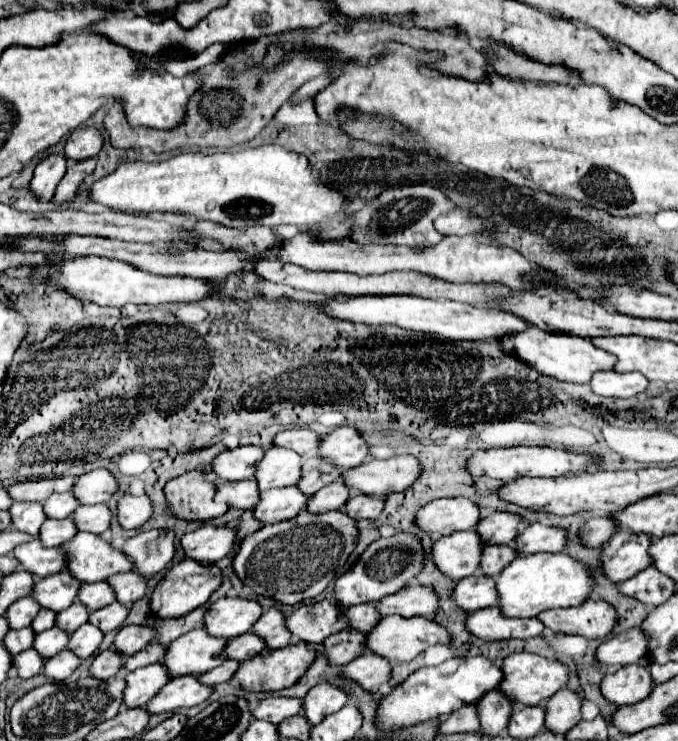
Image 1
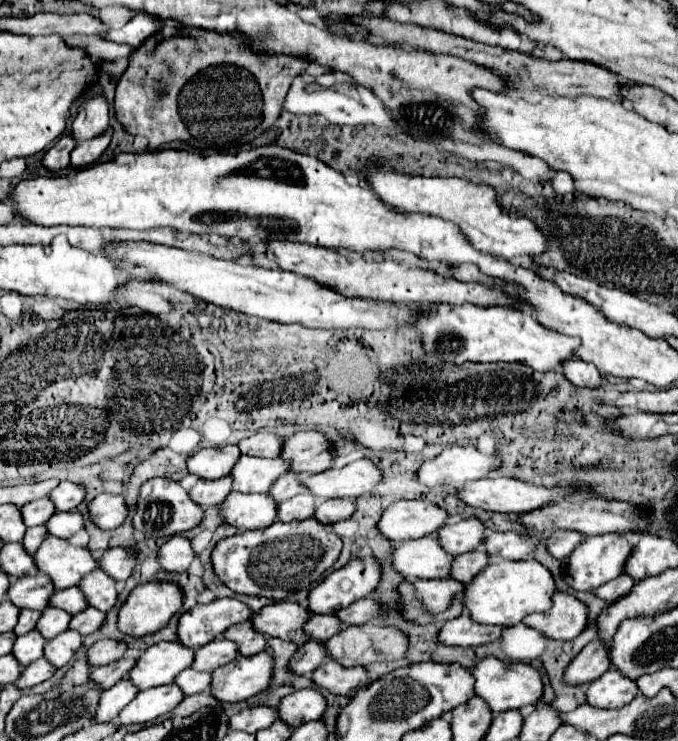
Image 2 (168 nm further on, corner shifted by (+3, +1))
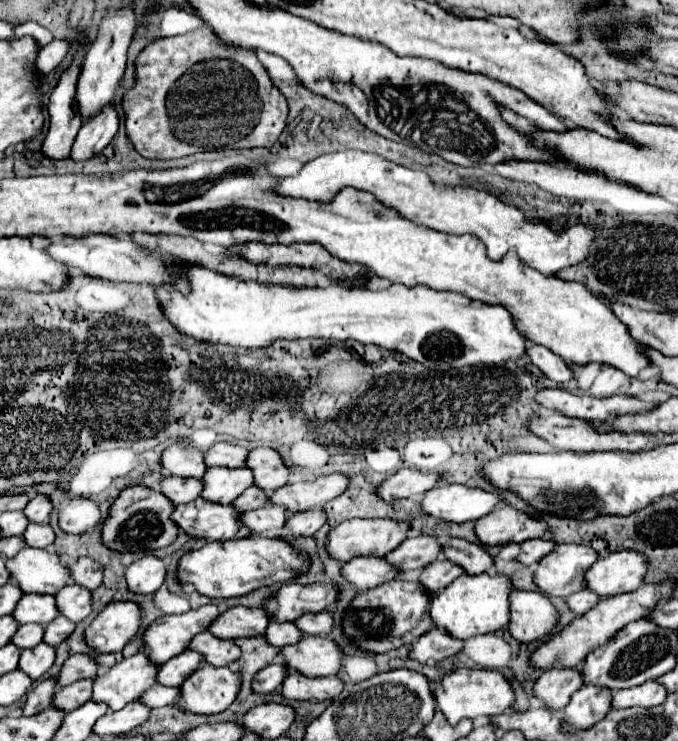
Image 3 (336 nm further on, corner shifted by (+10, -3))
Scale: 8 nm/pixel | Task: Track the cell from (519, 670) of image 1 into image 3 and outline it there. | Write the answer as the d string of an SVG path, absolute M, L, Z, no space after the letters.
M456 669L444 675L438 689L434 689L436 705L446 715L450 725L456 725L460 719L476 719L476 717L496 717L502 715L504 709L512 707L516 701L516 693L510 681L492 669Z

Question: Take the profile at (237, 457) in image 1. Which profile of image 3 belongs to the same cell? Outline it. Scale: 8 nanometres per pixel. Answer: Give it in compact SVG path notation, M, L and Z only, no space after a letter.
M176 443L170 449L166 449L162 455L162 465L170 475L176 477L202 479L208 471L208 465L204 463L204 453L184 443Z

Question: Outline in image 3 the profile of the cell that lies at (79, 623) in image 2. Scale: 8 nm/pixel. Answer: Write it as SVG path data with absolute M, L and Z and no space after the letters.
M58 615L58 619L54 619L50 625L46 625L44 631L44 641L50 645L60 645L72 631L74 631L76 623L66 619L64 615Z

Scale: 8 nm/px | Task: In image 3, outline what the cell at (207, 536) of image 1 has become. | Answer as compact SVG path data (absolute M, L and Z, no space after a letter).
M146 555L126 571L126 581L134 593L152 593L162 587L166 579L166 565L154 555Z

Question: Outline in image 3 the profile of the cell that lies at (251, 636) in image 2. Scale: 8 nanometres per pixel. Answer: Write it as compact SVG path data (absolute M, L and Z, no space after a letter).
M204 631L204 633L198 633L192 641L190 641L190 647L188 649L194 649L194 651L200 651L206 661L214 667L220 667L220 665L232 665L234 661L240 659L242 651L240 647L230 641L230 639L218 639L216 635L212 635L210 631Z

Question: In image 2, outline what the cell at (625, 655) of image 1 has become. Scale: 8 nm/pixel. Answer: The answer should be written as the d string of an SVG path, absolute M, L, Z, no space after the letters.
M591 641L587 643L581 653L569 663L565 669L563 681L565 685L577 687L585 685L587 681L595 681L599 675L603 675L609 669L609 651L601 641Z

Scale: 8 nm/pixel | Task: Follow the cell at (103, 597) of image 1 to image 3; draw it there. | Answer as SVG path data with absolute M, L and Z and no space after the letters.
M24 595L22 603L18 603L14 611L14 619L18 619L20 625L24 623L40 623L48 625L58 617L58 607L54 595Z

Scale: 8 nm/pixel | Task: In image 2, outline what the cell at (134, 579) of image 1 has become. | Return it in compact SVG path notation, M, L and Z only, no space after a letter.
M101 569L85 575L85 579L81 579L81 583L77 587L85 595L87 605L95 607L99 611L109 611L117 601L115 581L109 575L105 575Z

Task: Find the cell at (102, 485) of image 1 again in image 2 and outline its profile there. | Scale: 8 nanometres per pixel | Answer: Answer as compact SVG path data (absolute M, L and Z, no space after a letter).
M61 481L49 497L55 505L55 511L73 511L83 501L85 491L71 481Z

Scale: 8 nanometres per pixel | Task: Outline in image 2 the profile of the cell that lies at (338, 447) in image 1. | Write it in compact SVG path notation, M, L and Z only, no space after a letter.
M299 431L285 439L281 447L281 459L289 461L289 471L301 473L321 473L331 467L333 453L329 451L327 439L319 431Z

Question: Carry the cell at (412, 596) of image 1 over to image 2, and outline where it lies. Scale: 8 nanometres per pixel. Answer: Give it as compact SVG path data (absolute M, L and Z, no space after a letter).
M365 597L365 599L359 599L357 603L351 603L349 607L341 609L341 611L335 611L333 615L337 619L341 619L341 623L345 623L345 625L363 625L363 623L377 619L379 611L381 611L379 603L371 597Z

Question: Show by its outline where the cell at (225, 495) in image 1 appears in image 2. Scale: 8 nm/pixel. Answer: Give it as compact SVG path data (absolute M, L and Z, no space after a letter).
M221 477L221 479L199 479L193 489L189 491L191 499L203 507L219 507L225 497L231 493L231 479Z

